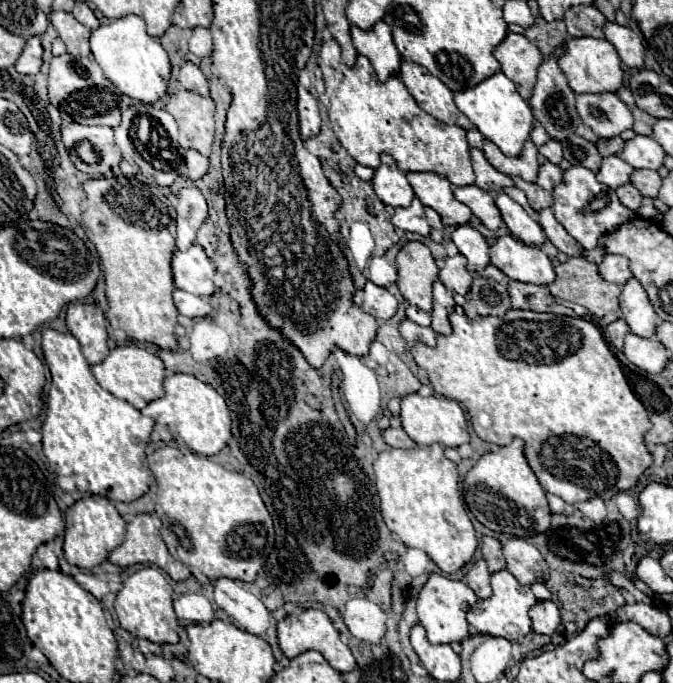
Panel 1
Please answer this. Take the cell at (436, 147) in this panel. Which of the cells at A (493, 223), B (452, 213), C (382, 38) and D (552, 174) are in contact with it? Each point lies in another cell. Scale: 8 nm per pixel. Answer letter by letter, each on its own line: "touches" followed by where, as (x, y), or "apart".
A: touches (463, 186)
B: touches (433, 172)
C: touches (375, 71)
D: apart

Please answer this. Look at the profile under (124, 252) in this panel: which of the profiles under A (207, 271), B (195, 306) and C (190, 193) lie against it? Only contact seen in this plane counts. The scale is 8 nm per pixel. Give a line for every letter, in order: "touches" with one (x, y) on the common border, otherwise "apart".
A: touches (171, 268)
B: touches (173, 300)
C: touches (176, 233)

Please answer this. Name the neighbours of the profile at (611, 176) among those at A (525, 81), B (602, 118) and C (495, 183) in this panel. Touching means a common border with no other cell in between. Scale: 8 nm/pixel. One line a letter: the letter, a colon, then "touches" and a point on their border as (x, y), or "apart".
A: apart
B: apart
C: apart

